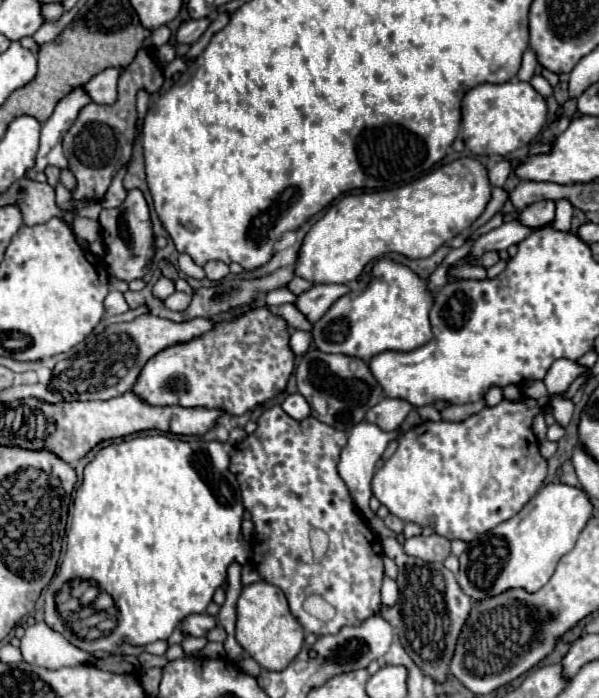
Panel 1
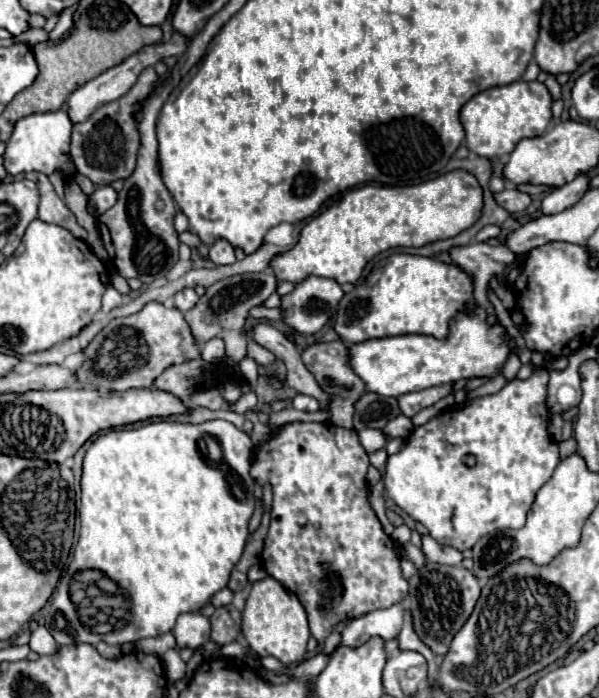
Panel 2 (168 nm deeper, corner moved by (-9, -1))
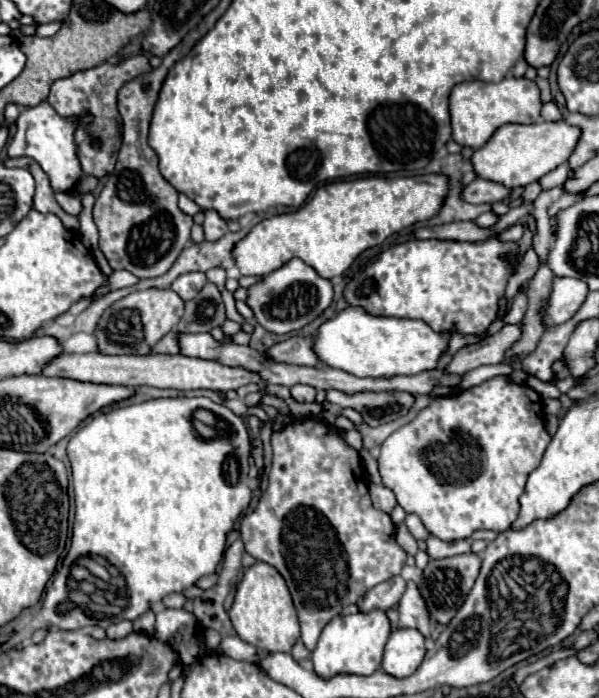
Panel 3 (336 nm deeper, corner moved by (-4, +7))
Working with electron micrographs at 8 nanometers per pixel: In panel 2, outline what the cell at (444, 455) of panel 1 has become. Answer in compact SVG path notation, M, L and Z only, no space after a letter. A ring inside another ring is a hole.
M535 371L529 379L513 379L499 393L475 399L467 407L443 415L413 429L403 449L389 455L385 469L387 495L415 521L425 525L435 541L459 551L471 549L493 529L519 529L535 501L537 491L551 479L559 465L559 449L547 431L547 381L549 371Z

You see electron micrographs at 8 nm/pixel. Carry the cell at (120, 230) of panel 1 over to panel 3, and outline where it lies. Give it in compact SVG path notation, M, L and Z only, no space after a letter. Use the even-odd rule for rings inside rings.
M194 29L162 59L160 67L134 77L118 93L118 111L122 115L122 145L118 151L116 169L100 191L92 211L94 223L100 231L100 251L108 259L110 267L126 269L140 279L164 275L174 265L184 245L190 241L192 217L178 209L178 191L160 175L158 157L148 145L148 129L160 87L170 67L180 61L200 37L200 31Z

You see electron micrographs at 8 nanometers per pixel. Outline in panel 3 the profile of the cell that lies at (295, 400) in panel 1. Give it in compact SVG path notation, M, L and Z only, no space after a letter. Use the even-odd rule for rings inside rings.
M294 385L294 387L290 389L290 393L292 393L292 397L294 397L296 401L312 403L312 401L316 399L316 389L310 387L310 385Z

